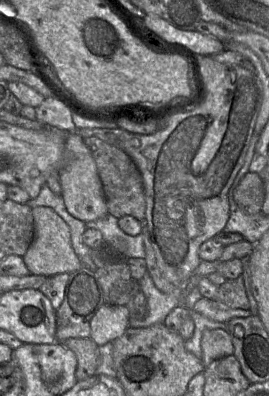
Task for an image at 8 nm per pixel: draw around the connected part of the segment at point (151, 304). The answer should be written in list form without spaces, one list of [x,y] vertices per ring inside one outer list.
[[[149,272],[138,281],[140,290],[147,299],[147,313],[141,318],[131,318],[129,327],[149,327],[157,323],[163,323],[166,316],[180,303],[180,295],[166,294],[159,290]]]

